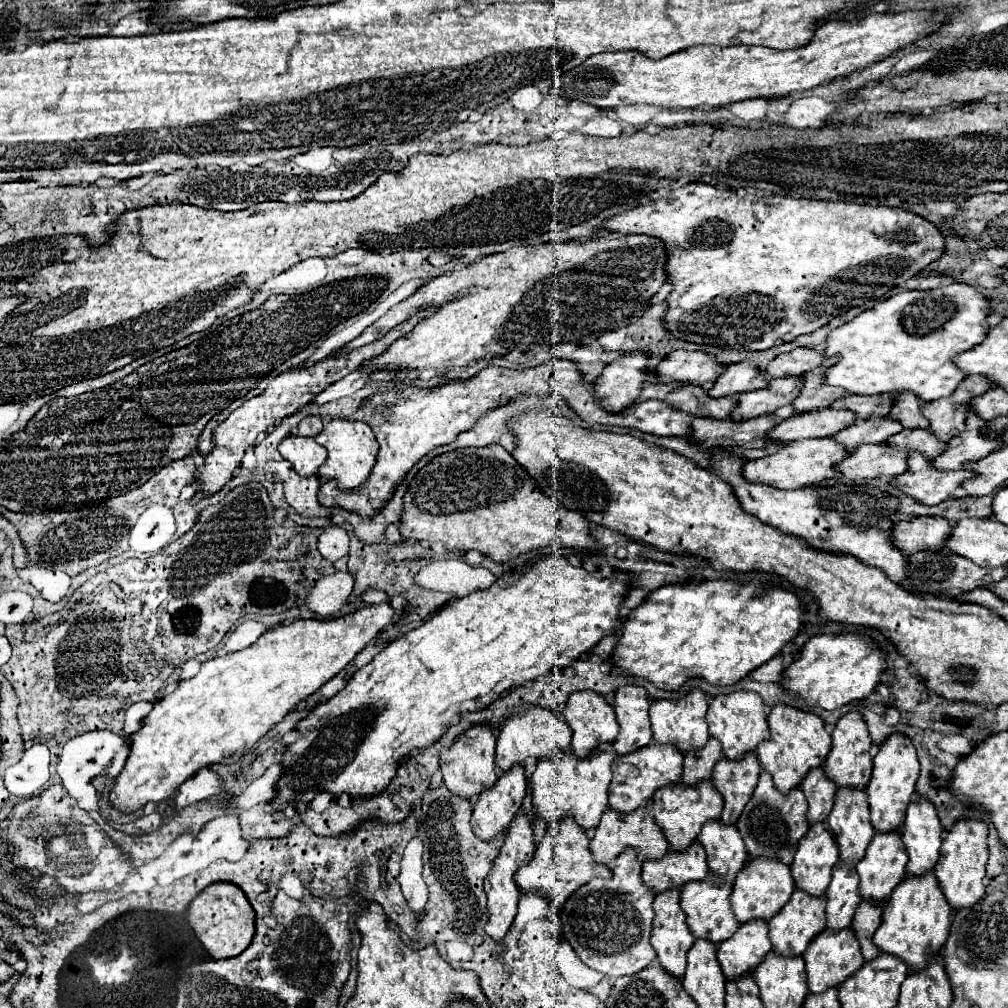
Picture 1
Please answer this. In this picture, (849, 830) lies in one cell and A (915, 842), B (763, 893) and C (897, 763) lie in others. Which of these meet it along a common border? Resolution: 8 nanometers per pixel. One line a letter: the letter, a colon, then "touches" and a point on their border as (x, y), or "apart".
A: apart
B: apart
C: touches (869, 811)

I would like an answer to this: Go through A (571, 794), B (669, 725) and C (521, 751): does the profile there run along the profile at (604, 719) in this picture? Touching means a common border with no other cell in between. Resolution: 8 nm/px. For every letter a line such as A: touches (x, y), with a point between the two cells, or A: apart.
A: touches (590, 752)
B: apart
C: touches (571, 731)

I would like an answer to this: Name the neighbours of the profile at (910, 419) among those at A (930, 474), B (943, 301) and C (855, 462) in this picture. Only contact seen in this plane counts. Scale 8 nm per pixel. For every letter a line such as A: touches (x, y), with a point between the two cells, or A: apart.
A: apart
B: touches (912, 393)
C: apart

